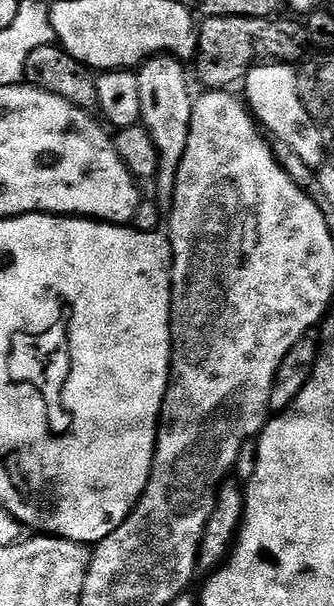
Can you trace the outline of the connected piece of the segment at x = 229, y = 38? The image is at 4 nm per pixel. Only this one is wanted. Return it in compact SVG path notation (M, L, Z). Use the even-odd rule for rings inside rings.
M213 16L198 26L198 45L193 58L202 88L225 91L240 84L248 70L260 63L295 63L308 48L307 31L295 21L279 21L275 17Z

